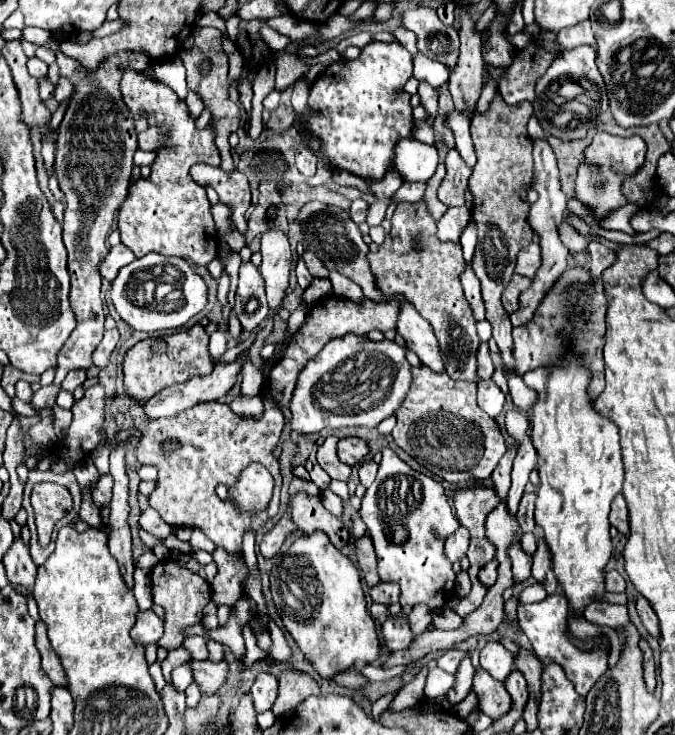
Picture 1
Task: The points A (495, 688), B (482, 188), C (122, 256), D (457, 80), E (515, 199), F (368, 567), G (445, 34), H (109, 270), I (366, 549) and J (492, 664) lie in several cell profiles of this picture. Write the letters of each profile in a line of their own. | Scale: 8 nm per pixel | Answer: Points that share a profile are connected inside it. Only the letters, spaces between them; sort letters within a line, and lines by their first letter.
A
B E
C H
D
F I
G
J

